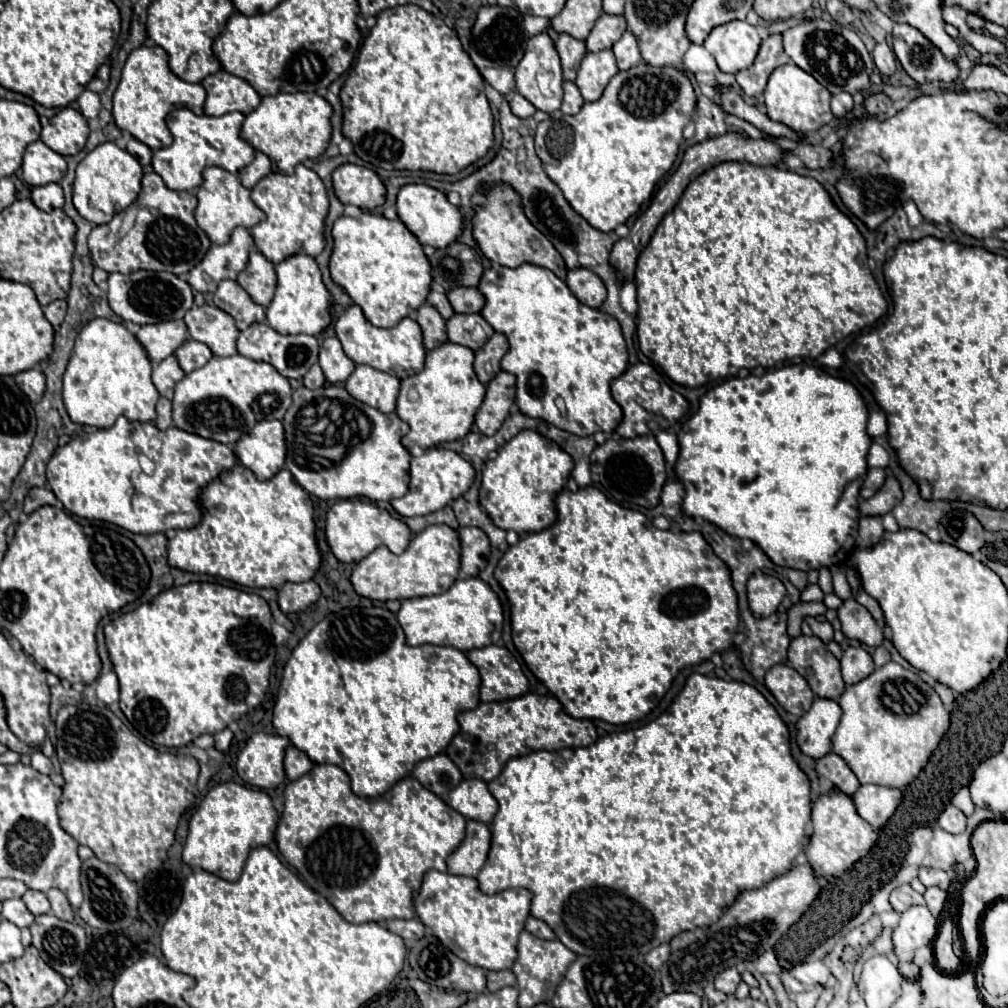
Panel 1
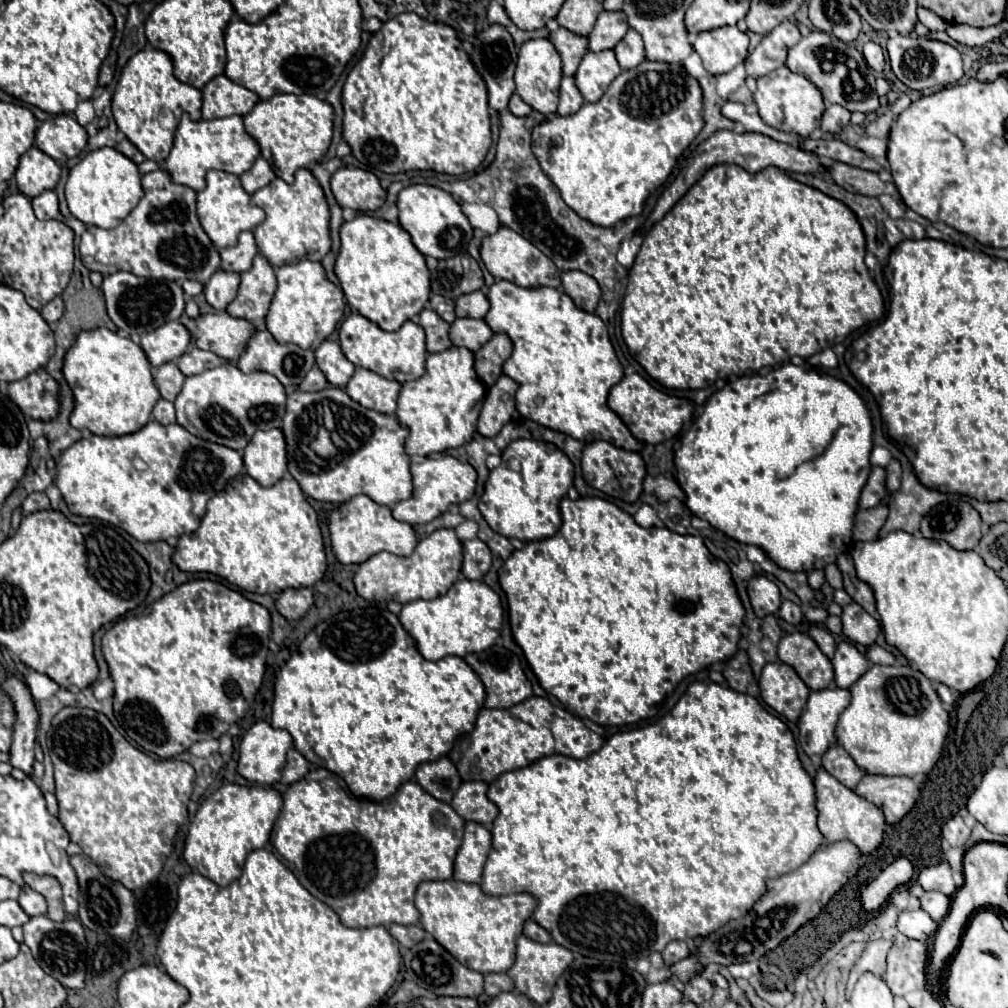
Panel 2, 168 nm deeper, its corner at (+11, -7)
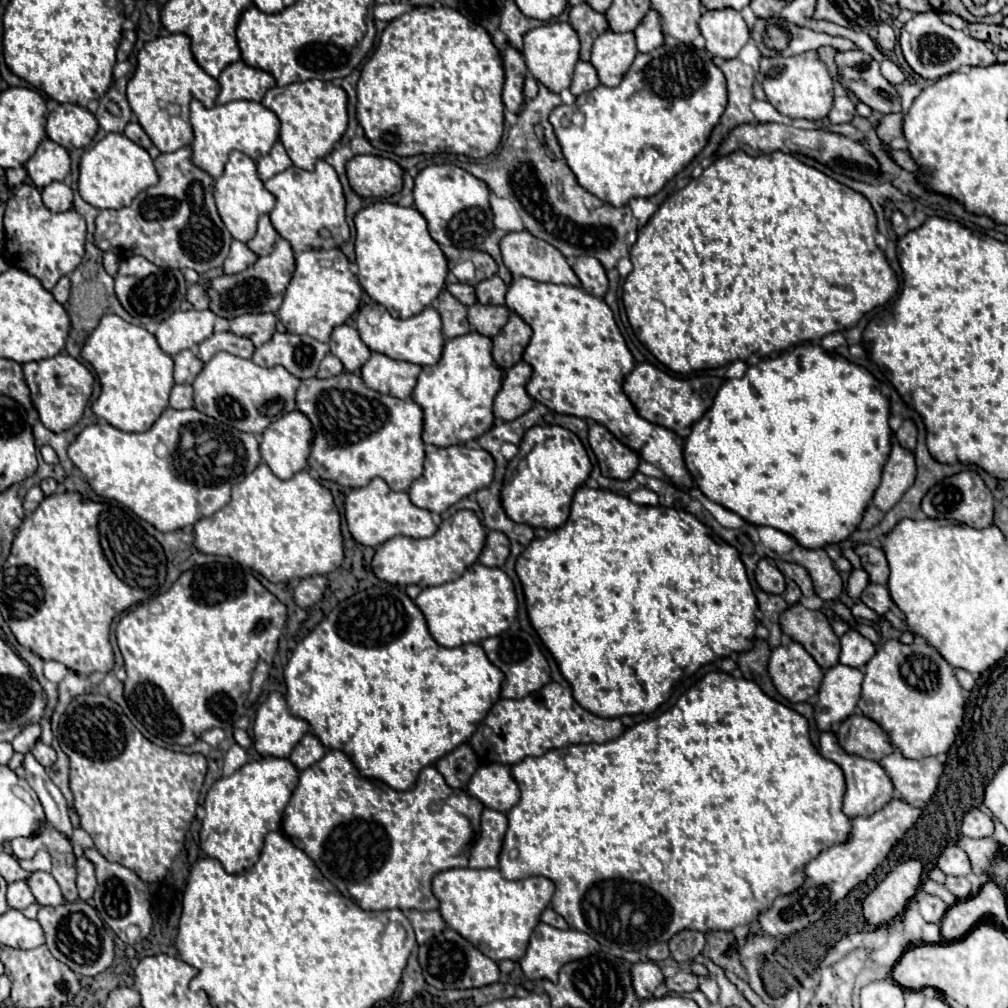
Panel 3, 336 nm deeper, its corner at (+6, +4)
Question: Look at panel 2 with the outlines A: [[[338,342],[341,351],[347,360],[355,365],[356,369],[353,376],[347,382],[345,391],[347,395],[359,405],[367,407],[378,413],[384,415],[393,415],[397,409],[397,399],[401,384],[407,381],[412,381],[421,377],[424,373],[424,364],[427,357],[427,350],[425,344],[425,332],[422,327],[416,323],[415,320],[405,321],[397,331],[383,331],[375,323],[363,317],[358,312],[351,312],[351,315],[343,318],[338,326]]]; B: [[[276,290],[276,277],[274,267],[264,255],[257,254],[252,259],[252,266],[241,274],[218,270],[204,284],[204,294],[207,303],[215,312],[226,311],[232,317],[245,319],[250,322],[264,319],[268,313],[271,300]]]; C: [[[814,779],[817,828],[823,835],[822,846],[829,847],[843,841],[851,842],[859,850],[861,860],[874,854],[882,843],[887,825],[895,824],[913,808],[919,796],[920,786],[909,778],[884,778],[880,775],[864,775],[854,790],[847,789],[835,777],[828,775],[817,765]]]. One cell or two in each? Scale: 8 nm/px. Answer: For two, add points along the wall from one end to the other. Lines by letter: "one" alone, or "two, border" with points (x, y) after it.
A: two, border (356, 367), (362, 366), (376, 374), (380, 374), (384, 378), (396, 380), (400, 384)
B: two, border (239, 274), (236, 295), (226, 307), (226, 310)
C: two, border (854, 790), (856, 794), (871, 802), (882, 813), (887, 824)

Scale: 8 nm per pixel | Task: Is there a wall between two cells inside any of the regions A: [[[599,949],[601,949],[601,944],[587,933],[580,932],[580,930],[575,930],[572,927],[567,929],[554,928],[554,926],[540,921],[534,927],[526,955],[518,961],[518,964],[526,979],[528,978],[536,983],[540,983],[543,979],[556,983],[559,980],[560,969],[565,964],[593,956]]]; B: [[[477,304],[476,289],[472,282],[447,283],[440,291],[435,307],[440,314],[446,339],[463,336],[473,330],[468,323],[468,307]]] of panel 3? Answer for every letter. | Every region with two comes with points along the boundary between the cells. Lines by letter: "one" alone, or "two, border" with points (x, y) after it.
A: one
B: two, border (446, 286), (456, 297), (467, 307)

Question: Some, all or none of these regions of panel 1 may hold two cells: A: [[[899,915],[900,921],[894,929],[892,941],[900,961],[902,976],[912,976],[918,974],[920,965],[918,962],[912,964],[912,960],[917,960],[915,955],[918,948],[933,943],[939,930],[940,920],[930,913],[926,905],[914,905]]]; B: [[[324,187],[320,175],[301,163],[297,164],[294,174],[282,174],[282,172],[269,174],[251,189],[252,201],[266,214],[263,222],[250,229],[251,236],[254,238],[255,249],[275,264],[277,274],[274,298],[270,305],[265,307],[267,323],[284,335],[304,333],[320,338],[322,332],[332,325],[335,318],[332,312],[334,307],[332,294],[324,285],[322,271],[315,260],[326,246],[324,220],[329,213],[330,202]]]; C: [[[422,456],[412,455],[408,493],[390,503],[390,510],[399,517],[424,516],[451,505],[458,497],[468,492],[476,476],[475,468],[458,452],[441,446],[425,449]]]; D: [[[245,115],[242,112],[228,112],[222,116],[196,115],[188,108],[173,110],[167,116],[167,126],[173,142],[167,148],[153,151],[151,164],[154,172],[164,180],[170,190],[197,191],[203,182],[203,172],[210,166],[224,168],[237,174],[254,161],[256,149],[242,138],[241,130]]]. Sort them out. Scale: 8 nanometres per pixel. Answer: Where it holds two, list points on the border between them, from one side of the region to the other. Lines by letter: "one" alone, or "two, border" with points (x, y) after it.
A: one
B: two, border (314, 257), (300, 251), (289, 255), (275, 265)
C: one
D: one

